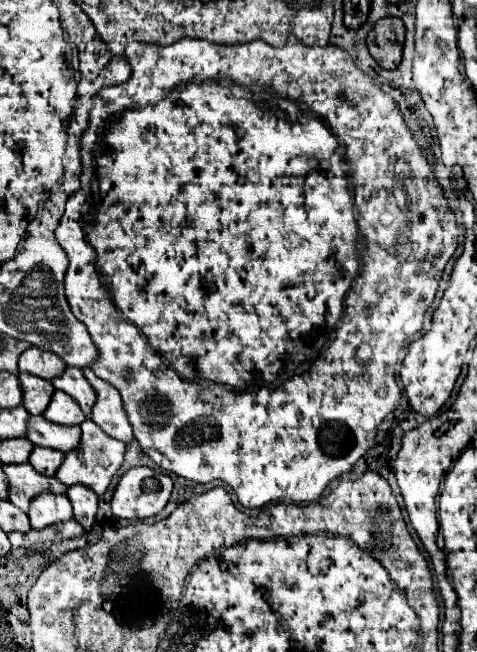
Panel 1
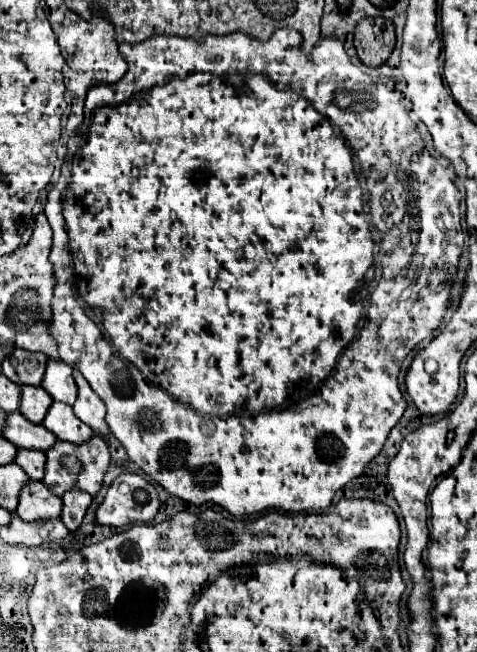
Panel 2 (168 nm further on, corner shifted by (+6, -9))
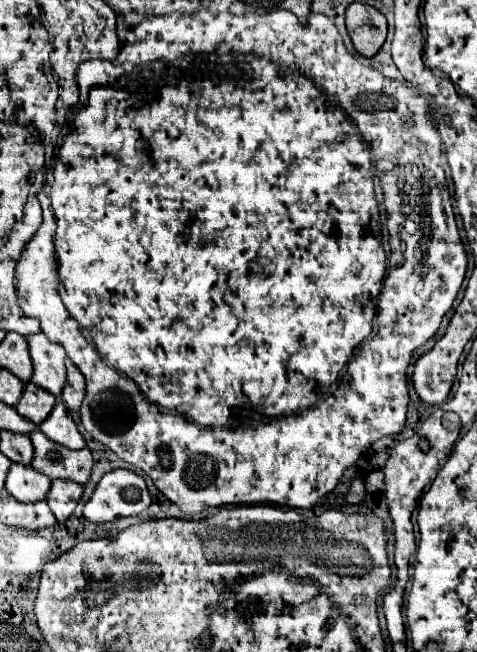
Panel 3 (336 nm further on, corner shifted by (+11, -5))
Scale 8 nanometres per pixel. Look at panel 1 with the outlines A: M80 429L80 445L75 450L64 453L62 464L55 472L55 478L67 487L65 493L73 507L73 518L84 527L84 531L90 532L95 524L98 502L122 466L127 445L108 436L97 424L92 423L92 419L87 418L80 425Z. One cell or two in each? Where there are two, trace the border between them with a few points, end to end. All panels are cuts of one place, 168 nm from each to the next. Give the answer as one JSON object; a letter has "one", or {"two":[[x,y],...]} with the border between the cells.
{"A":{"two":[[67,487],[72,484],[82,483],[88,486],[99,498]]}}

